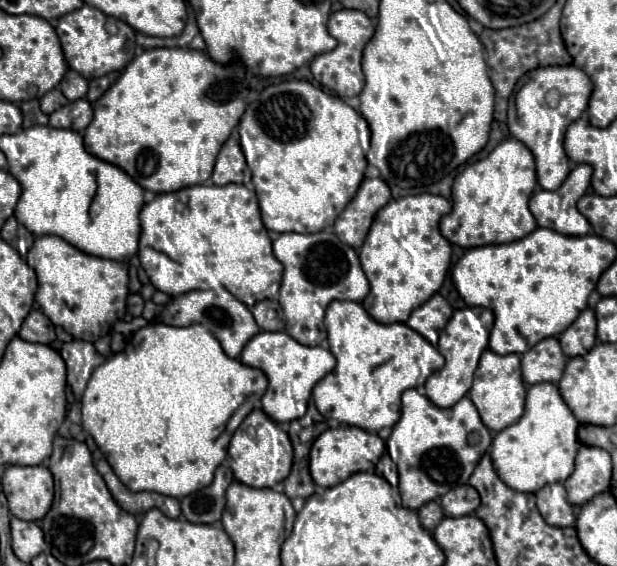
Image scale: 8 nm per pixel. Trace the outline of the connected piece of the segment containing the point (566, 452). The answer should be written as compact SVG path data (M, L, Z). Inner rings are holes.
M535 383L527 389L523 417L499 431L491 445L491 461L499 479L515 491L537 493L547 483L563 483L573 473L573 461L579 451L577 419L559 395L553 383Z

